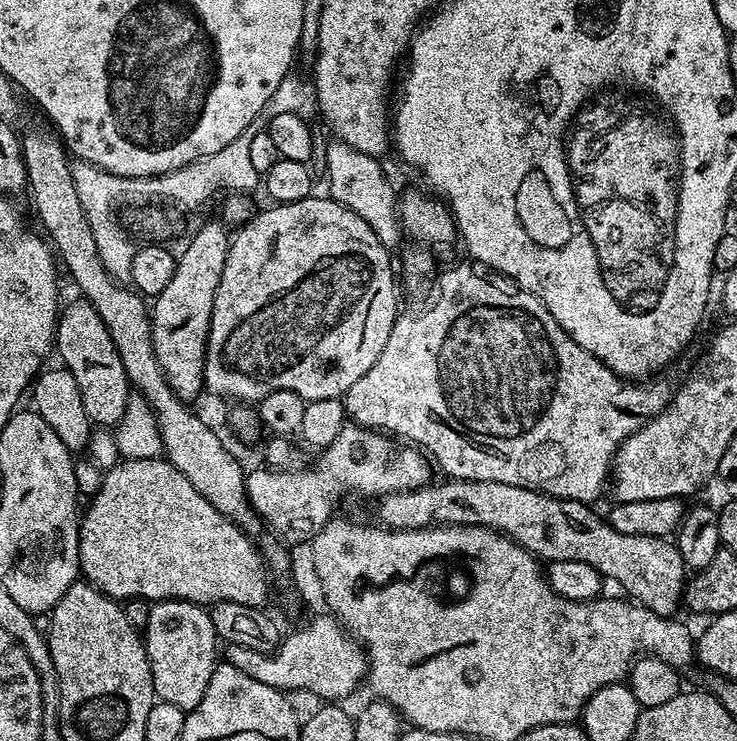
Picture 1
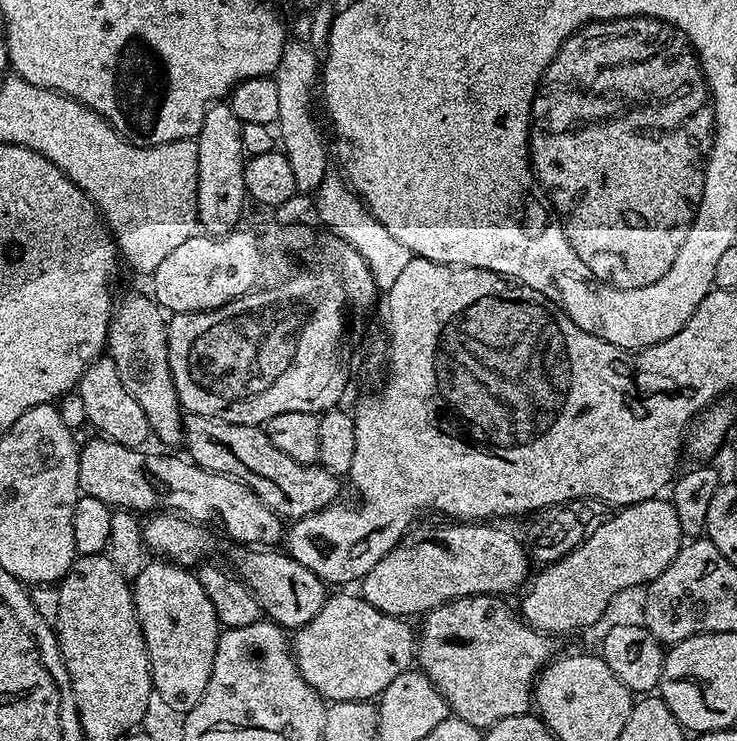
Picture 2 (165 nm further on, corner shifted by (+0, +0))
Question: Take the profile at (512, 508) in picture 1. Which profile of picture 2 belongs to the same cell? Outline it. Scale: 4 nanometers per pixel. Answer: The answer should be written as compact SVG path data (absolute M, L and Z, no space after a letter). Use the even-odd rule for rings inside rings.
M188 414L184 417L182 444L183 447L188 447L189 453L187 452L187 455L192 463L211 472L226 474L230 478L242 481L250 490L254 490L254 494L258 494L260 501L271 512L281 518L295 522L304 516L312 516L315 512L321 512L322 509L337 503L336 484L338 484L338 477L316 464L294 462L294 458L290 458L290 454L282 454L282 450L278 450L278 446L274 446L274 442L270 442L268 433L263 427L254 424L231 424L221 420L212 420L208 416Z

